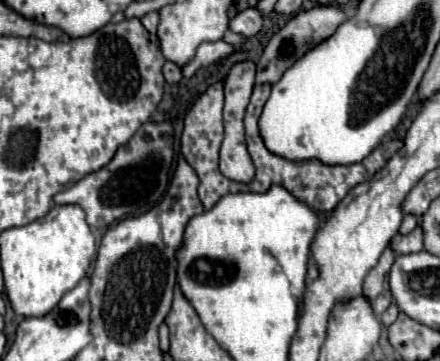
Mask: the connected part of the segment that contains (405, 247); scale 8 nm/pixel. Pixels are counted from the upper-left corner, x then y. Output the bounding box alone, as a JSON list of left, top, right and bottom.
[388,226,424,254]

